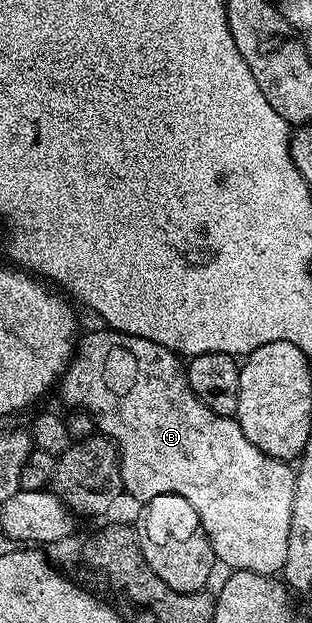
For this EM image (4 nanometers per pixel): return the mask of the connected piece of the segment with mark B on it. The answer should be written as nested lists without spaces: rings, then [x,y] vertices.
[[[102,330],[103,332],[91,332],[87,337],[84,335],[78,341],[77,351],[71,357],[71,363],[63,372],[61,379],[57,384],[57,392],[63,395],[63,400],[71,410],[87,412],[95,420],[96,429],[102,435],[108,436],[119,449],[119,461],[121,462],[121,478],[123,479],[123,492],[138,502],[146,502],[157,498],[157,494],[177,494],[197,510],[197,518],[201,518],[201,526],[205,530],[207,540],[211,544],[211,549],[215,552],[216,561],[220,565],[228,564],[228,569],[238,570],[240,572],[256,572],[262,576],[275,576],[282,573],[283,563],[286,560],[286,551],[288,549],[290,519],[293,515],[293,492],[295,473],[292,465],[285,460],[278,460],[253,446],[249,438],[241,430],[238,420],[213,414],[205,402],[193,394],[193,390],[187,381],[187,370],[184,361],[176,353],[169,351],[165,346],[161,346],[152,340],[146,340],[140,336],[130,336],[124,332],[114,330]]]

